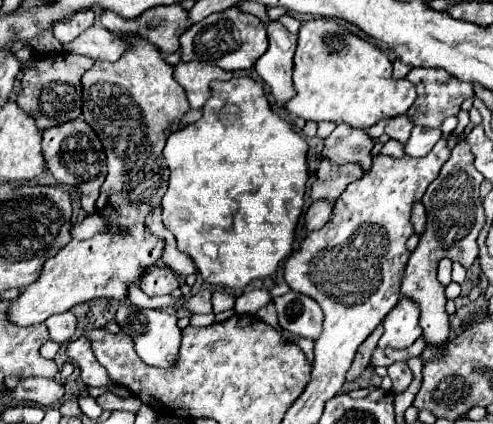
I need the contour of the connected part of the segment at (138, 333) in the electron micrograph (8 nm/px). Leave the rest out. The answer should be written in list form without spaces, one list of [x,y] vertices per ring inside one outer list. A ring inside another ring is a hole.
[[[133,303],[119,305],[115,313],[115,323],[121,327],[121,331],[129,333],[135,341],[135,349],[139,357],[153,367],[171,367],[177,361],[179,341],[181,341],[181,329],[177,327],[177,317],[169,315],[159,309],[141,309]]]

